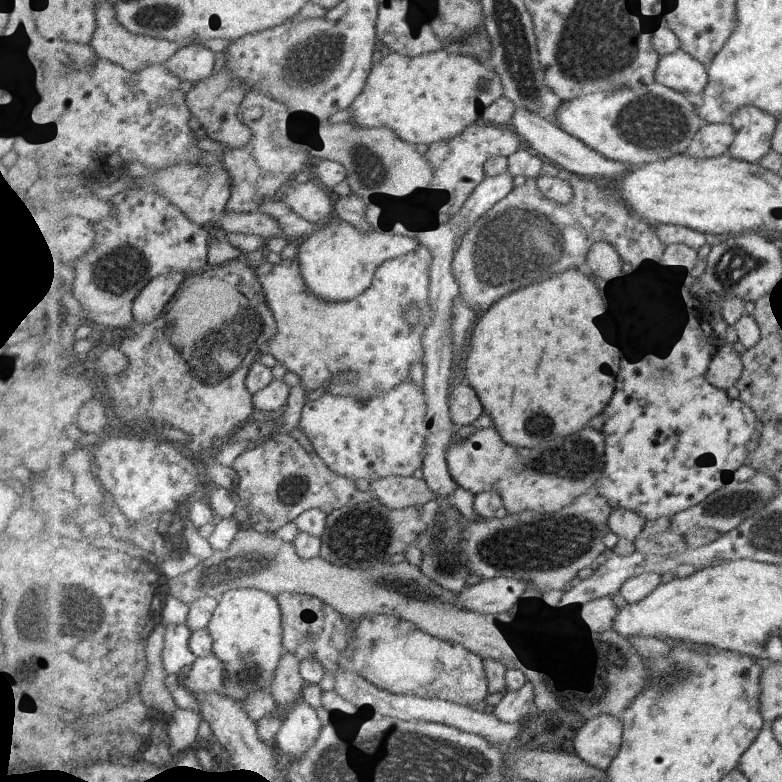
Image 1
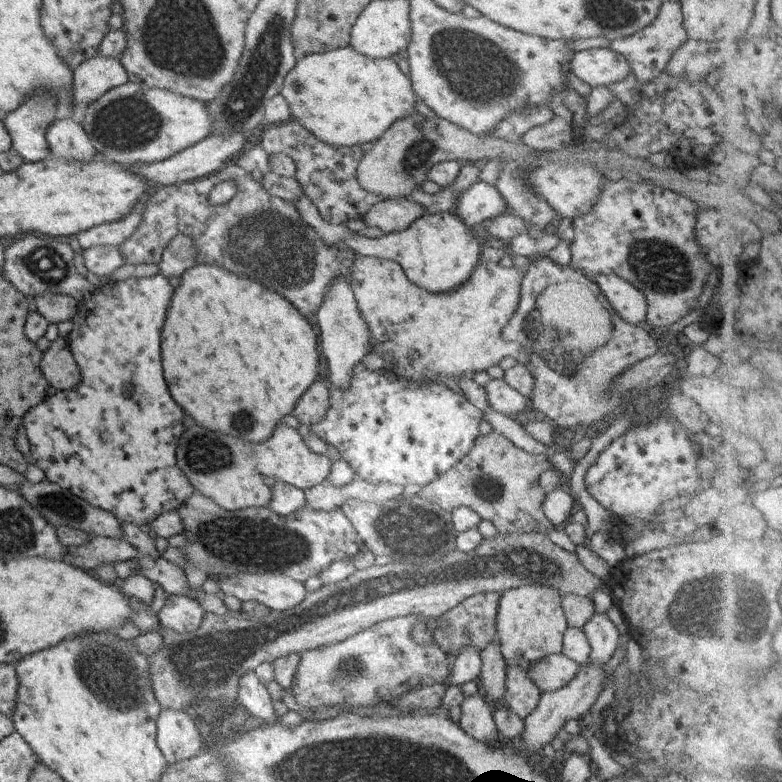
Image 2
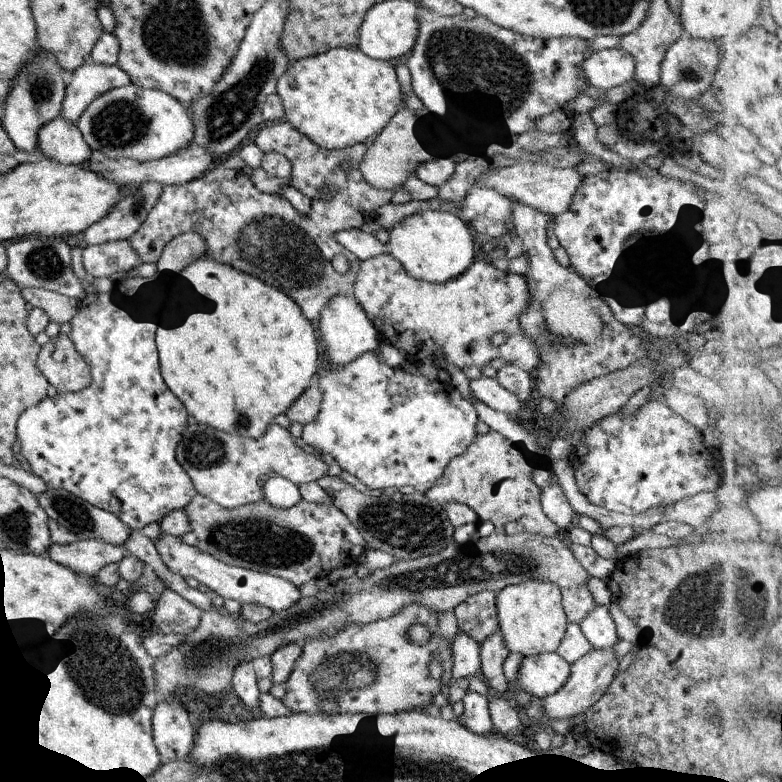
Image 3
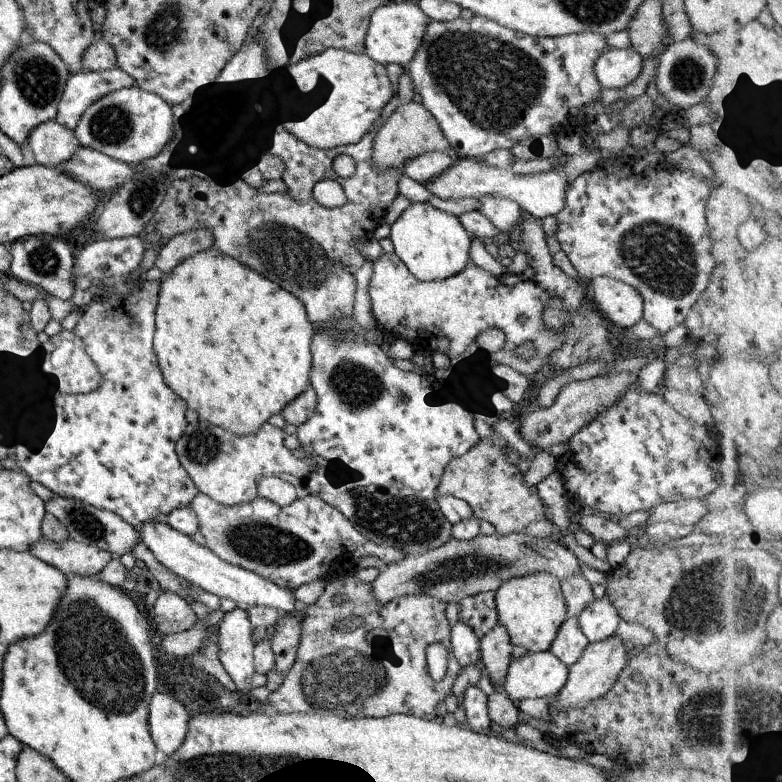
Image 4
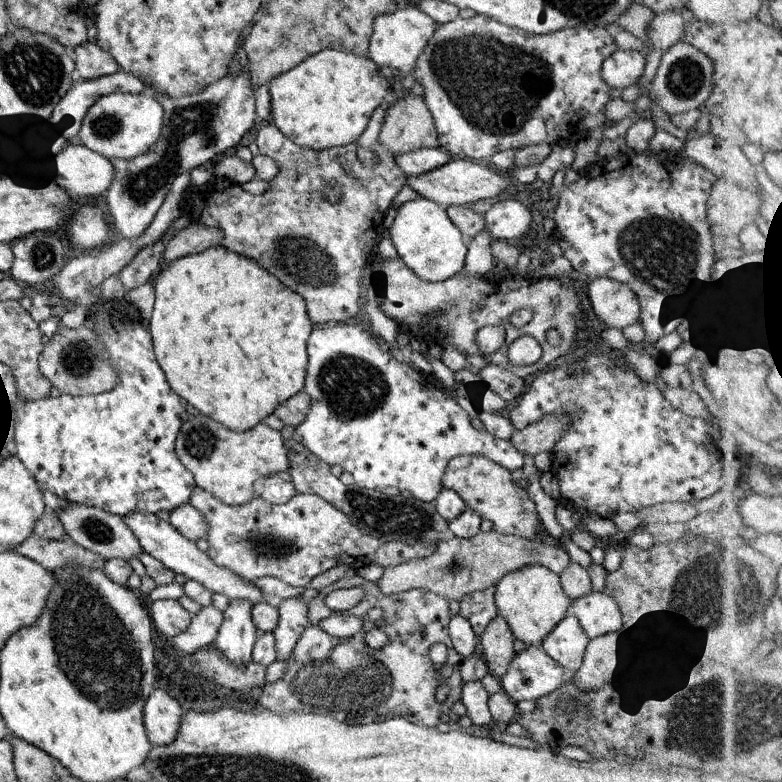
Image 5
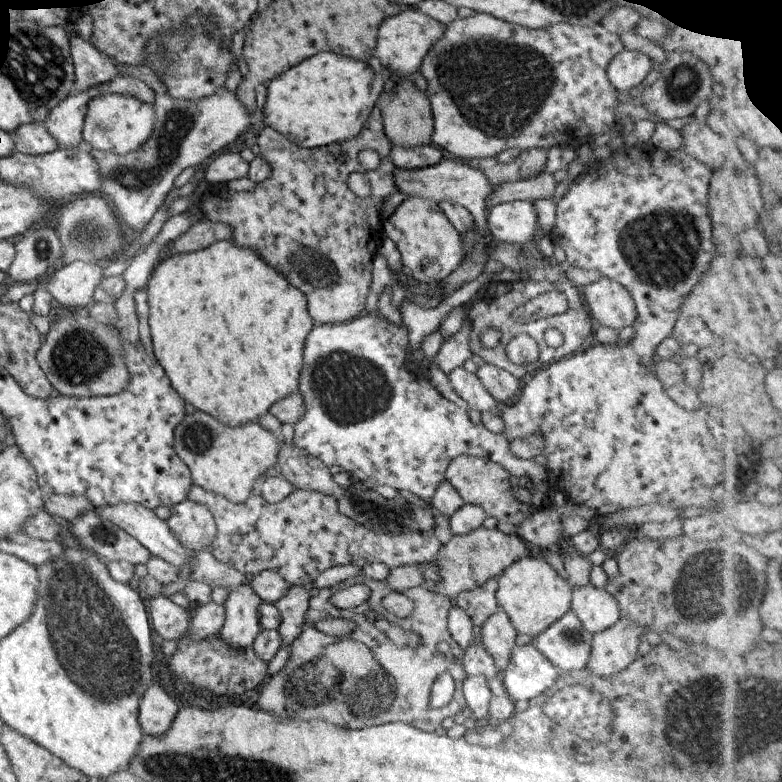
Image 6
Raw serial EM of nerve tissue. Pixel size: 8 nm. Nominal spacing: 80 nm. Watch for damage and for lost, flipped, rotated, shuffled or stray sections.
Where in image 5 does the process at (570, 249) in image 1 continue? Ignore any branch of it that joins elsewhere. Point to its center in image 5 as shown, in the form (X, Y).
(318, 248)

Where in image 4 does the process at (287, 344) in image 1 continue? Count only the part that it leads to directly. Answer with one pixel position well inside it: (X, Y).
(445, 316)

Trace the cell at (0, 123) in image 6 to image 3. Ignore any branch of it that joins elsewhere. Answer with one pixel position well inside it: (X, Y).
(36, 95)

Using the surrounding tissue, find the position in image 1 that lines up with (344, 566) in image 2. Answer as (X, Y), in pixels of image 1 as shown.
(437, 566)

